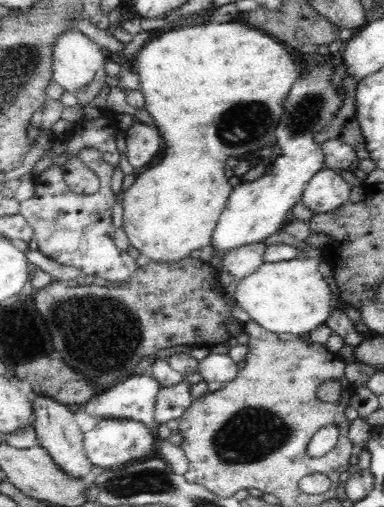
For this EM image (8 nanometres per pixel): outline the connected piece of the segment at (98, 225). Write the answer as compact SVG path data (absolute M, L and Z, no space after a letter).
M82 148L78 156L100 179L96 196L82 197L73 193L62 178L62 165L52 163L32 180L34 194L19 203L19 213L34 231L32 240L38 244L38 252L56 260L58 264L72 266L86 275L105 278L108 284L118 285L129 279L140 265L135 256L116 247L112 225L114 192L110 187L114 165L103 159L97 148Z

